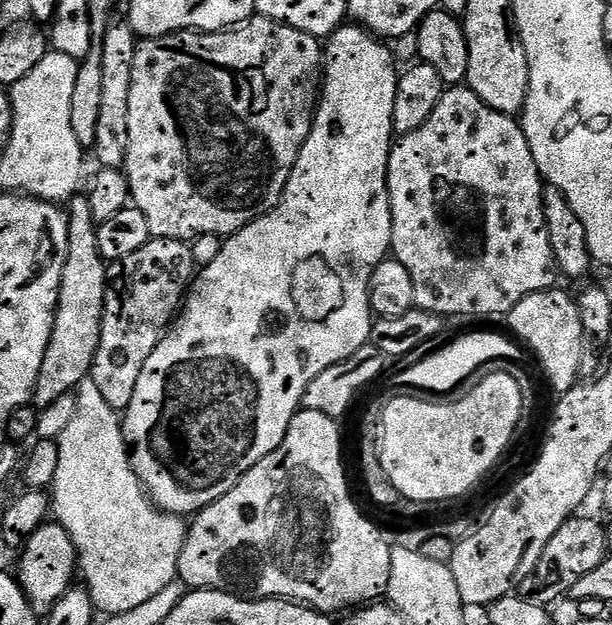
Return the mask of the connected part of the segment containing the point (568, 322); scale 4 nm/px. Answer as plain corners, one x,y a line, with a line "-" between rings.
553,286
538,294
530,294
518,302
511,312
507,313
506,321
510,327
516,331
516,336
536,355
536,360
540,363
540,368
544,371
544,376
548,379
550,387
556,394
563,394
575,388
581,379
580,363
584,357
584,335
582,334
582,318
578,314
578,306
575,299
564,292
559,292
559,287

